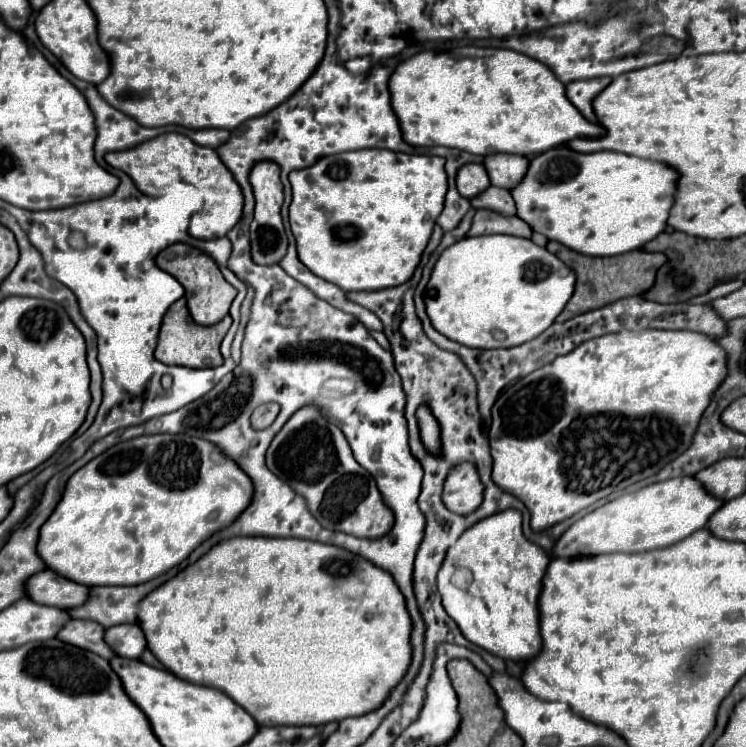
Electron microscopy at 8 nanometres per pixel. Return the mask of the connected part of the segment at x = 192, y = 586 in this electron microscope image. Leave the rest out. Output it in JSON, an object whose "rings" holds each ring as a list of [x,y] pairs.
{"rings":[[[228,538],[222,540],[218,546],[214,546],[210,552],[206,552],[200,560],[172,576],[168,582],[158,586],[154,592],[144,596],[144,600],[138,604],[138,624],[146,636],[148,650],[178,678],[210,686],[226,696],[230,696],[236,704],[246,708],[250,716],[258,724],[326,724],[330,720],[344,720],[350,716],[362,716],[370,710],[376,710],[386,696],[390,694],[390,688],[408,670],[410,664],[410,616],[406,612],[404,596],[400,594],[394,578],[368,562],[362,556],[356,556],[352,552],[346,552],[338,546],[314,542],[314,540],[302,540],[302,538]]]}

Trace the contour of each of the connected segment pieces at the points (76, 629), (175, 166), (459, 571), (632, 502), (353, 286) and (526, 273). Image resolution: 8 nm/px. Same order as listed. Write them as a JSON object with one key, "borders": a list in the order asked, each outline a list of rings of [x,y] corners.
{"borders":[[[[68,620],[56,634],[56,638],[60,638],[62,642],[86,648],[90,652],[98,652],[98,656],[110,660],[114,652],[110,652],[102,636],[104,636],[104,628],[100,624],[94,624],[92,620]]],[[[160,134],[134,148],[108,152],[104,160],[112,168],[126,172],[140,192],[155,196],[152,198],[162,198],[170,208],[176,208],[182,214],[192,211],[190,236],[194,238],[222,238],[242,216],[242,190],[232,172],[222,164],[222,160],[218,160],[218,154],[212,148],[198,146],[184,134]]],[[[518,510],[496,512],[474,526],[470,526],[448,550],[438,572],[438,590],[446,614],[458,624],[466,640],[504,658],[526,662],[540,652],[540,616],[538,594],[542,588],[542,576],[548,568],[550,556],[536,544],[528,542],[522,534],[522,514]]],[[[692,476],[672,478],[650,484],[642,490],[624,494],[574,522],[552,548],[554,558],[580,558],[610,552],[650,552],[668,544],[676,544],[696,530],[704,528],[708,518],[722,506],[722,500],[706,496]]],[[[372,148],[324,156],[314,166],[290,172],[290,228],[296,238],[300,262],[316,276],[340,286],[344,292],[390,288],[390,284],[404,284],[410,280],[422,250],[428,244],[436,218],[442,212],[448,190],[444,162],[446,160],[440,156]]],[[[504,234],[462,238],[448,246],[434,264],[432,276],[426,284],[424,304],[432,326],[446,338],[468,348],[512,348],[536,338],[554,322],[570,300],[574,282],[574,270],[570,270],[546,248],[536,246],[532,240]]]]}

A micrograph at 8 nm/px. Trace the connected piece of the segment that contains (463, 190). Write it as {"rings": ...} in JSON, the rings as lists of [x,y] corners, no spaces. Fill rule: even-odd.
{"rings":[[[464,164],[456,174],[456,188],[468,200],[484,192],[486,186],[490,186],[490,180],[482,164]]]}

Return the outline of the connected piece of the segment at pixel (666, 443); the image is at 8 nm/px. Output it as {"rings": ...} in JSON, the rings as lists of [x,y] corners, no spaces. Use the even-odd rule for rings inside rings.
{"rings":[[[622,330],[616,334],[604,334],[600,338],[588,340],[574,348],[570,354],[558,356],[554,362],[534,370],[532,374],[520,378],[512,388],[508,388],[492,406],[492,426],[490,426],[490,450],[494,458],[494,468],[492,468],[492,480],[512,496],[518,496],[526,508],[532,514],[532,530],[542,532],[572,514],[576,514],[582,508],[588,508],[590,504],[606,498],[608,494],[622,490],[630,484],[636,484],[648,476],[654,476],[660,472],[668,462],[678,458],[686,448],[692,444],[694,432],[698,428],[698,420],[702,412],[708,408],[710,394],[714,394],[714,388],[722,382],[722,376],[726,374],[726,356],[722,356],[722,348],[714,344],[712,338],[702,336],[702,334],[692,334],[686,330]]]}

